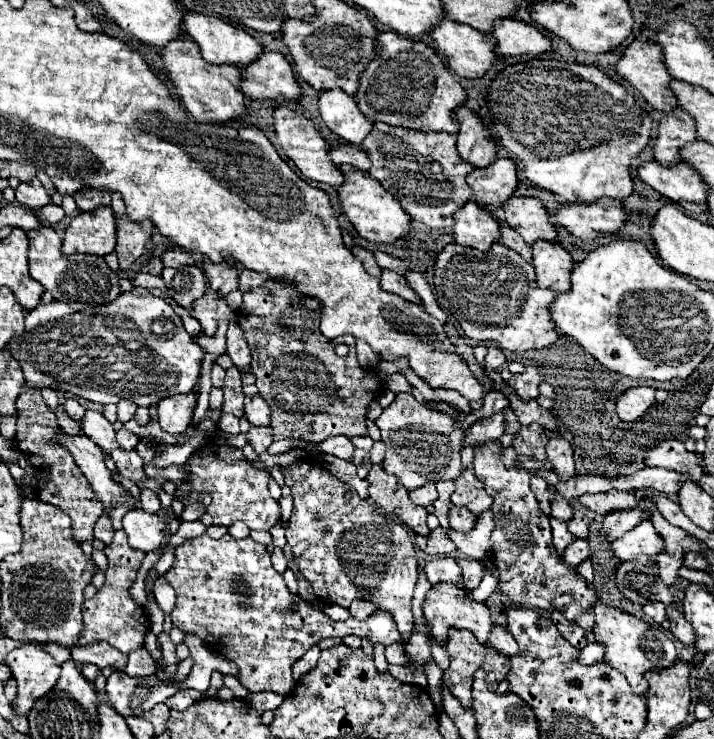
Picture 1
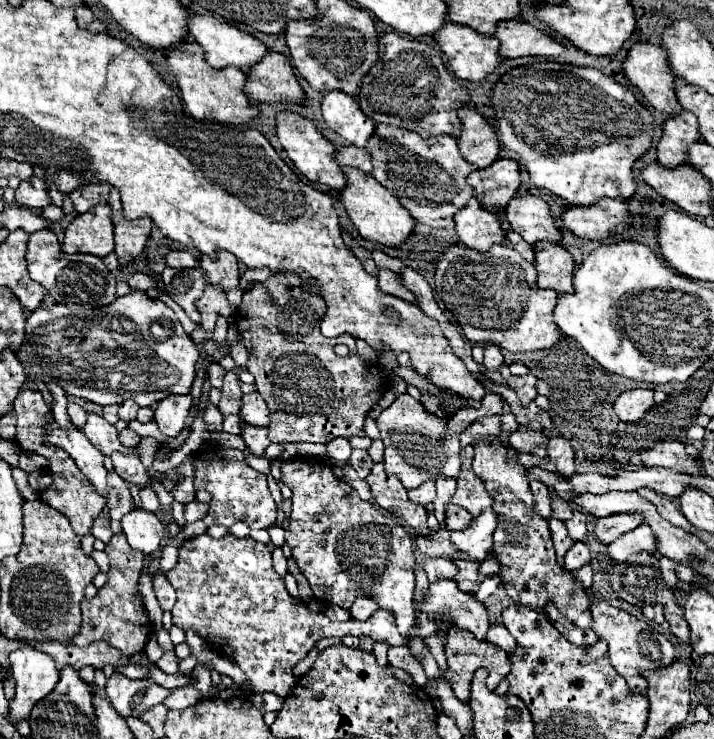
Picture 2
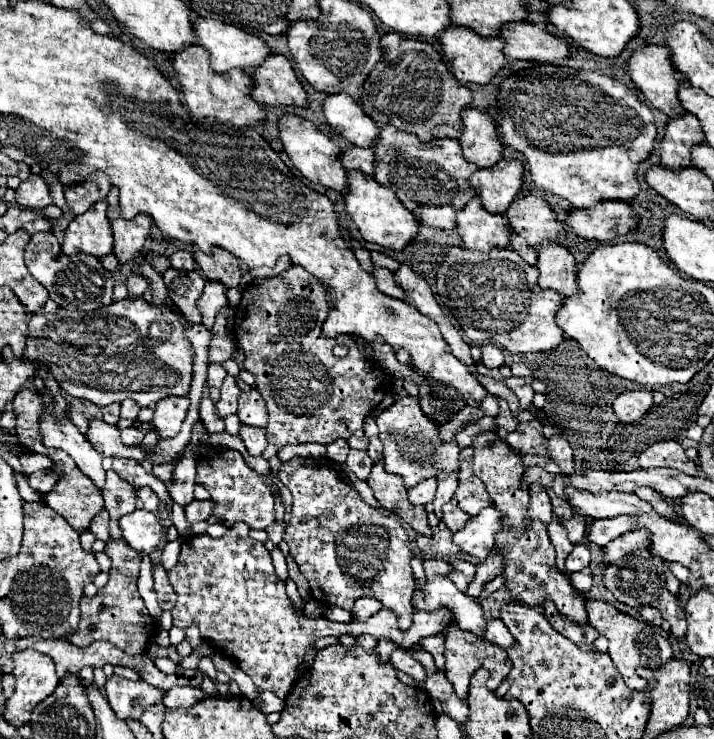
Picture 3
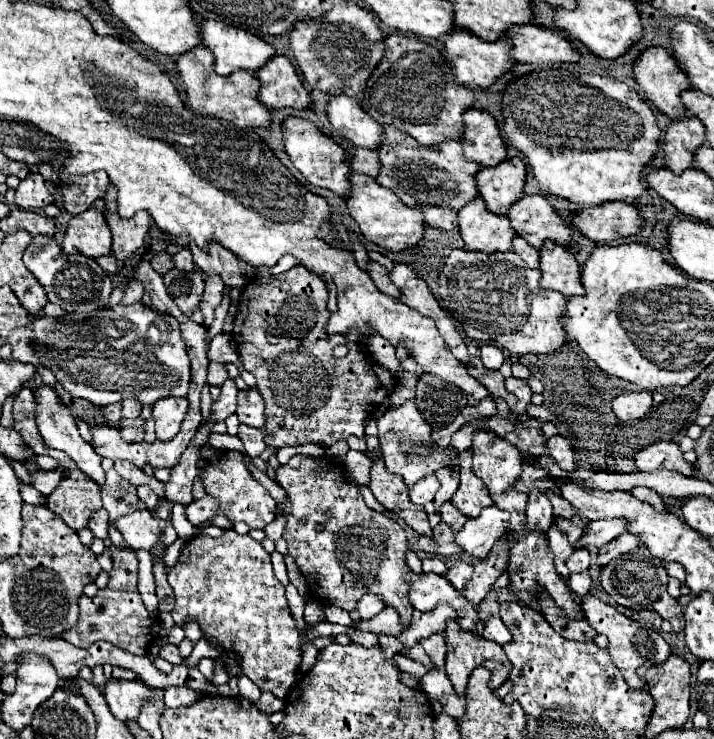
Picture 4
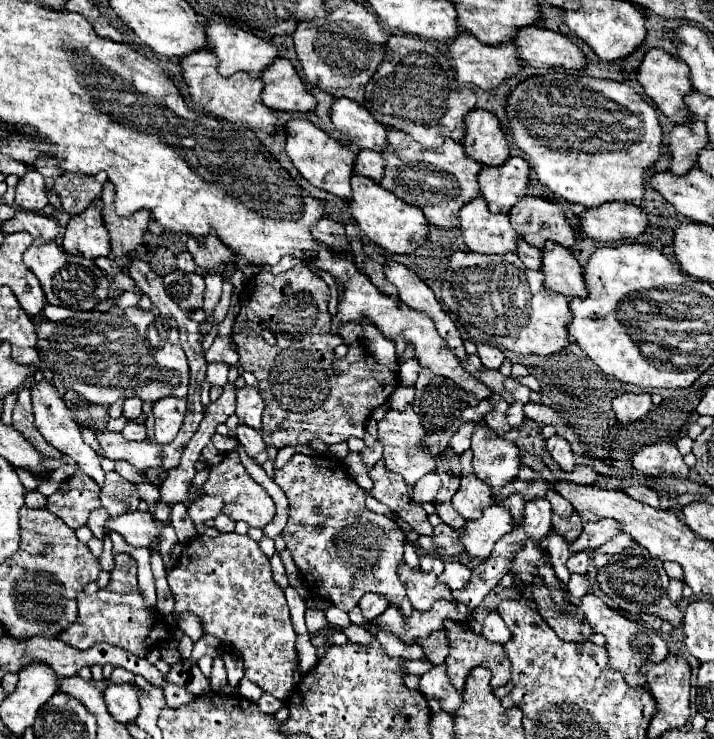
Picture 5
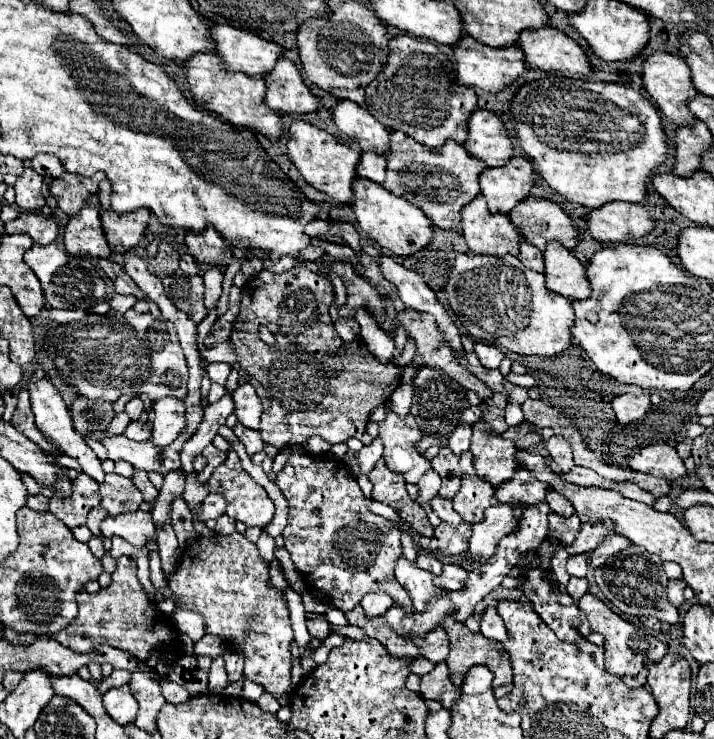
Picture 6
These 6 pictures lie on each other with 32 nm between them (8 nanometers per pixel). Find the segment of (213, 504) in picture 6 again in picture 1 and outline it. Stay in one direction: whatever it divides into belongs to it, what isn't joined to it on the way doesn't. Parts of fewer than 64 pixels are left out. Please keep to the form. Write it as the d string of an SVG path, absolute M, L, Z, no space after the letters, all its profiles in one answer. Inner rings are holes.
M194 502L194 504L188 504L188 506L184 508L182 518L184 518L186 522L194 522L194 520L200 520L204 512L206 512L206 506L200 504L200 502Z

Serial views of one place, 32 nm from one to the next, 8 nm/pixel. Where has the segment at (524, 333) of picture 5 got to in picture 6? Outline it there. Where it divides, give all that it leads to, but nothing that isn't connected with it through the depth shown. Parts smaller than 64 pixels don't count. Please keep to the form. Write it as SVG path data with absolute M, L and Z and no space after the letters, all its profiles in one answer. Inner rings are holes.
M472 252L458 254L458 258L454 258L442 286L432 288L432 290L444 304L448 304L454 310L448 314L450 316L454 314L456 320L468 332L468 336L476 342L506 348L516 354L560 354L572 346L572 342L570 342L572 340L570 328L574 326L572 304L564 296L546 290L544 274L524 268L524 264L516 256L494 258L494 256L480 256L480 254L472 254Z

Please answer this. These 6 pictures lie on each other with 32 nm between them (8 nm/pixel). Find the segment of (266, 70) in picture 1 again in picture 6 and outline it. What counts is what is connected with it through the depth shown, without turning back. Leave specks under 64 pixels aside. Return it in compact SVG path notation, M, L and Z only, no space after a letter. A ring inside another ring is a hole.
M280 58L272 74L266 78L266 104L282 114L310 114L320 110L320 98L316 98L304 84L298 68L288 58Z

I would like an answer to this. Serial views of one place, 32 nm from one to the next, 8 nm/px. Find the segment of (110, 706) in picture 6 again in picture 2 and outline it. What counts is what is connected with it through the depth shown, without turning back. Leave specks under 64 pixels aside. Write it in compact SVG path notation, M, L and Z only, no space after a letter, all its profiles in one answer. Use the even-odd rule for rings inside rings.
M112 674L106 682L106 696L122 718L140 718L142 712L154 704L160 704L170 690L152 684L150 680L128 680L122 674Z

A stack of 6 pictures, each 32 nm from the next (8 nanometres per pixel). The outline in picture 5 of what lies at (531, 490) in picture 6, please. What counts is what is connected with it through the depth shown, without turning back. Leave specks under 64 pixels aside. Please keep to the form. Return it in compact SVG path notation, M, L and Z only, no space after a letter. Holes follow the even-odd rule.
M520 468L520 472L516 474L516 478L512 482L508 482L502 490L500 490L500 498L508 498L512 494L520 494L526 502L536 500L536 498L544 498L548 490L554 489L550 482L540 480L540 476L536 476L536 472L532 472L532 468Z

